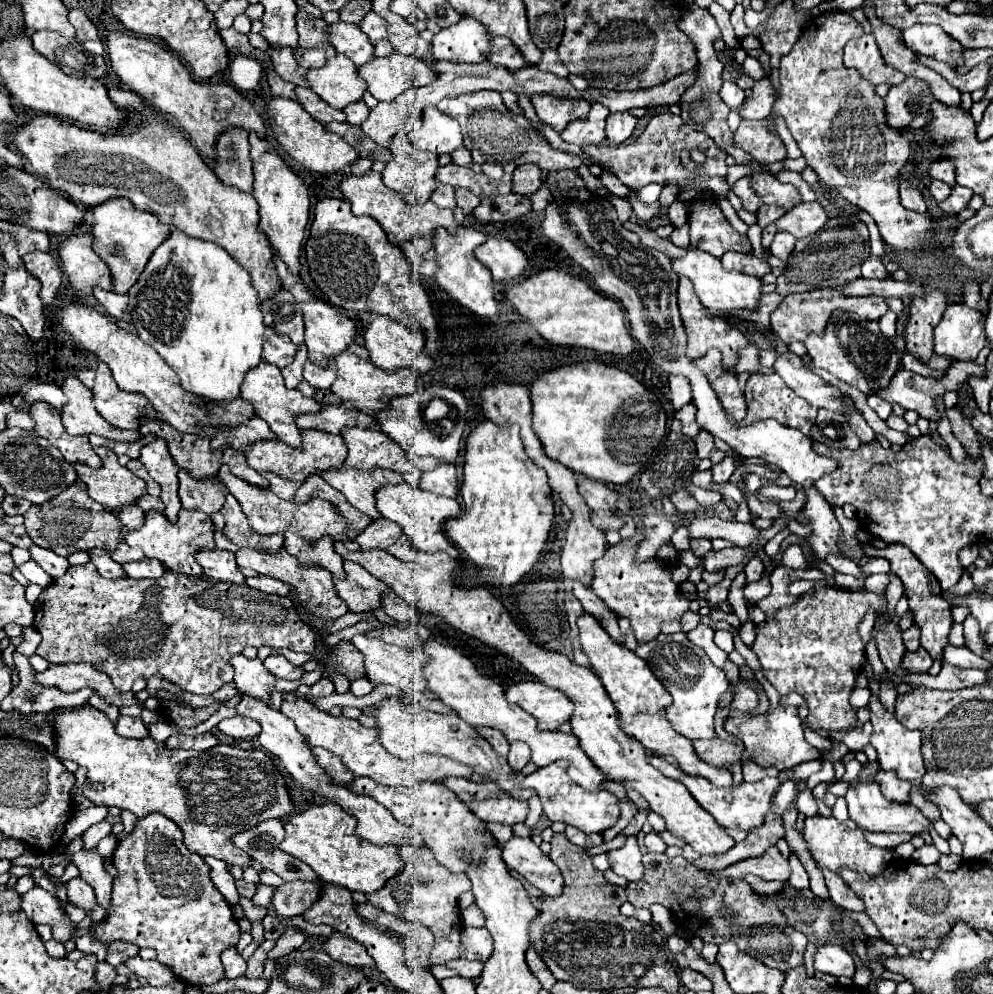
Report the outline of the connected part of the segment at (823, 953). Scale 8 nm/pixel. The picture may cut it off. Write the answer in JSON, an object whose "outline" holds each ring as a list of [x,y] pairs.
{"outline":[[[818,945],[814,953],[814,969],[822,973],[830,973],[834,977],[852,977],[854,975],[854,959],[846,953],[842,945]]]}

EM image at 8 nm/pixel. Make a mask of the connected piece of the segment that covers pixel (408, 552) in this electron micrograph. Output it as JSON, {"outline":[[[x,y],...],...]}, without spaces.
{"outline":[[[402,535],[394,545],[390,545],[388,549],[386,549],[388,553],[392,553],[394,557],[398,557],[400,561],[412,561],[414,559],[414,555],[416,555],[416,547]]]}

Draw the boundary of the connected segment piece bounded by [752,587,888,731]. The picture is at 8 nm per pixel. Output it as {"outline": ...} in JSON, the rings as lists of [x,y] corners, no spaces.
{"outline":[[[820,587],[802,595],[794,605],[782,607],[772,619],[766,619],[762,629],[756,629],[756,641],[752,651],[756,653],[764,677],[776,687],[780,695],[800,693],[810,709],[808,723],[812,729],[822,731],[842,731],[842,725],[856,725],[856,709],[850,705],[850,693],[856,687],[856,677],[864,665],[864,641],[858,633],[860,621],[866,617],[868,609],[880,613],[886,609],[886,597],[882,593],[868,591],[846,591],[840,587]]]}

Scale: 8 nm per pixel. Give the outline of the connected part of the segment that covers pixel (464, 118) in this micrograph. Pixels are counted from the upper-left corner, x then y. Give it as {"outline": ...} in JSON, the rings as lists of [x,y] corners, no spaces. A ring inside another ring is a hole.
{"outline":[[[476,91],[454,99],[442,99],[436,107],[446,115],[452,115],[462,125],[464,145],[470,149],[472,159],[476,163],[492,163],[492,165],[494,163],[498,165],[534,163],[540,167],[542,173],[578,169],[582,165],[582,159],[578,155],[552,149],[546,139],[540,139],[540,135],[526,135],[530,131],[526,129],[526,117],[508,111],[502,103],[502,97],[496,91]],[[494,99],[500,99],[500,101],[494,101]]]}

